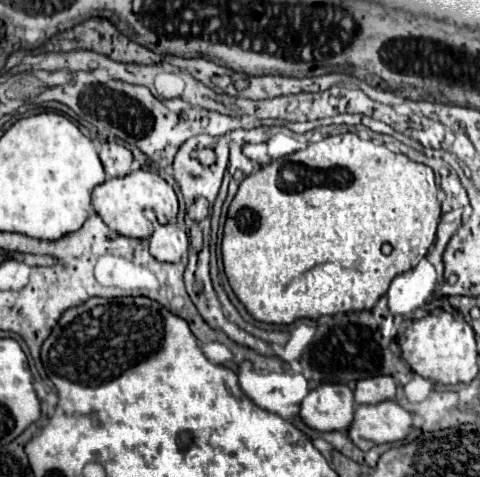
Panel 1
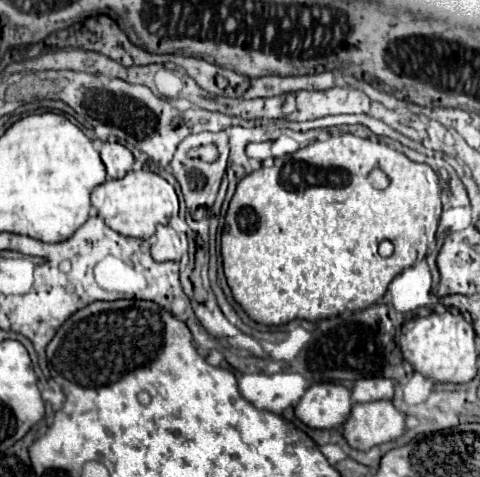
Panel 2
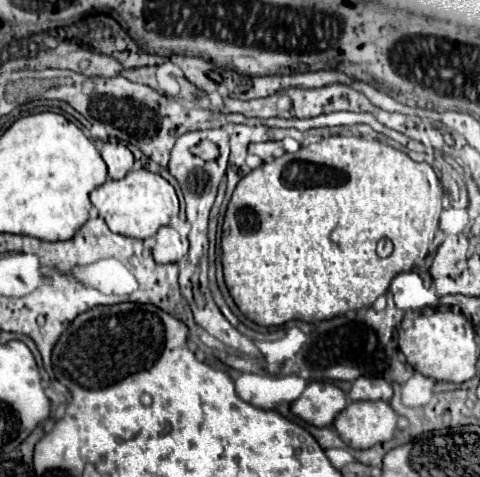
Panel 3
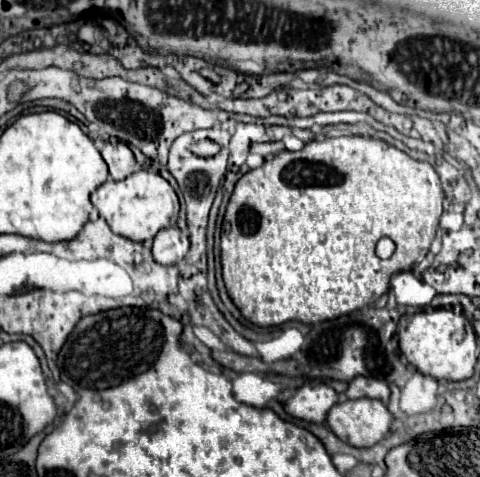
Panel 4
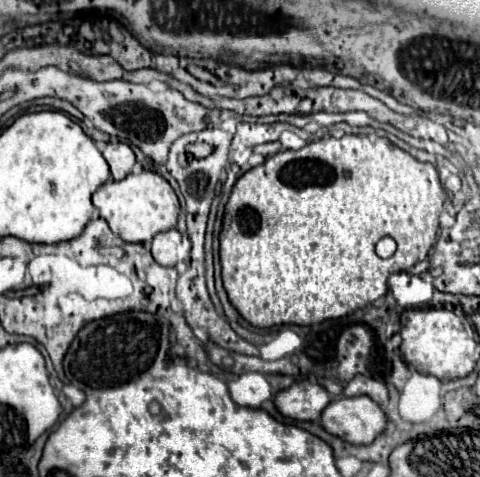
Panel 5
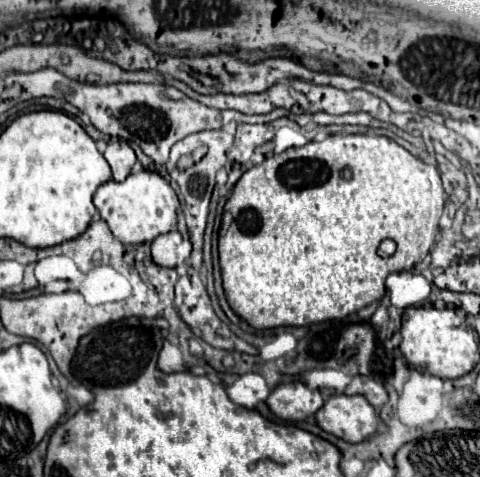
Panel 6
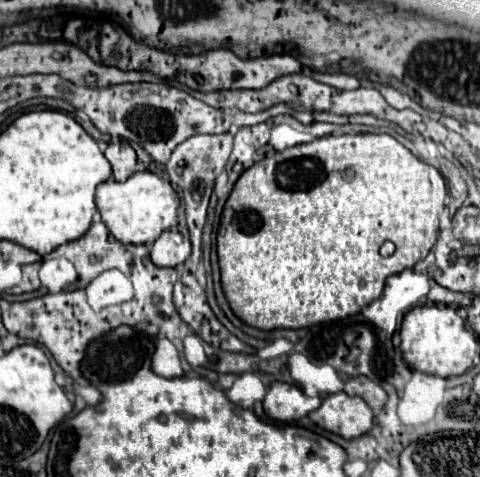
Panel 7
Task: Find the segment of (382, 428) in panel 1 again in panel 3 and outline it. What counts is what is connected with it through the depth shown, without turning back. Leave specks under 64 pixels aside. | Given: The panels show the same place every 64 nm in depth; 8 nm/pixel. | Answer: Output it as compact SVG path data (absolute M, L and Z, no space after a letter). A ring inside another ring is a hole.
M384 400L350 402L334 418L334 428L350 448L372 448L396 432L398 414Z

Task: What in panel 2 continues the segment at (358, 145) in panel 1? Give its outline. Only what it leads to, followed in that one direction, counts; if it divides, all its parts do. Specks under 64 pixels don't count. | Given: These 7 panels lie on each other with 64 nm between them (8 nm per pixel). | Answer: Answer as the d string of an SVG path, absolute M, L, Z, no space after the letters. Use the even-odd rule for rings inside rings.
M342 134L342 136L330 136L324 142L314 142L310 146L304 146L300 150L296 150L294 154L286 154L282 158L274 158L272 164L264 164L262 168L254 170L252 174L244 176L238 186L236 192L230 200L228 212L226 212L226 220L224 220L224 230L221 236L221 261L224 266L224 274L228 280L228 286L232 290L234 300L242 306L242 310L258 324L266 324L266 326L280 326L280 324L288 324L290 320L302 318L302 320L322 320L322 318L330 318L330 316L338 316L344 310L364 310L368 306L372 306L376 302L376 298L384 296L388 290L388 284L394 280L394 276L398 276L402 270L410 268L412 264L420 262L426 256L428 246L434 242L436 236L436 226L442 214L442 204L440 204L440 180L436 176L436 172L428 166L428 164L418 164L412 162L406 154L380 144L376 140L370 138L358 138L354 134ZM382 240L390 240L394 244L394 254L388 258L382 258L378 254L378 244Z

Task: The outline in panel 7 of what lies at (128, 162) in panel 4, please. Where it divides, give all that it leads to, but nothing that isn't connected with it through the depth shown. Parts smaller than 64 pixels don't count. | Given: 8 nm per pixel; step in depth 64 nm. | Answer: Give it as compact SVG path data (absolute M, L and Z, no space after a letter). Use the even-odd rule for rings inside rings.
M112 140L104 154L112 164L112 172L118 182L128 180L136 172L136 152L126 140Z

